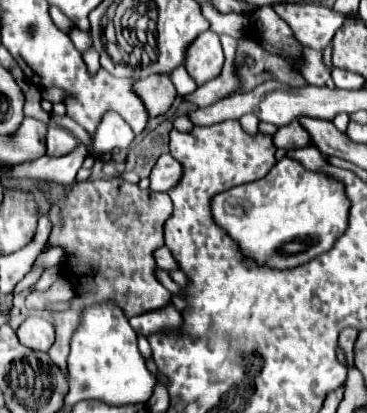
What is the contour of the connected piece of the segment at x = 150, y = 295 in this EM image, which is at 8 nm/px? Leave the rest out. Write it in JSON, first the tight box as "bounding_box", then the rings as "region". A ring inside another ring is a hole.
{"bounding_box":[43,177,173,375],"region":[[[121,177],[75,183],[69,191],[65,191],[65,187],[59,187],[59,185],[43,185],[43,191],[47,199],[51,201],[49,219],[53,221],[53,231],[49,235],[49,241],[51,245],[61,245],[67,249],[67,275],[75,287],[75,297],[71,301],[71,307],[67,311],[53,313],[57,339],[53,347],[49,349],[51,361],[67,375],[65,357],[69,355],[69,339],[75,327],[79,325],[77,321],[83,307],[113,299],[125,311],[127,317],[135,317],[135,315],[141,315],[171,303],[171,293],[153,275],[153,269],[155,269],[153,249],[163,245],[163,225],[173,213],[173,203],[169,195],[155,193],[151,189],[139,189],[137,185],[127,183]]]}

